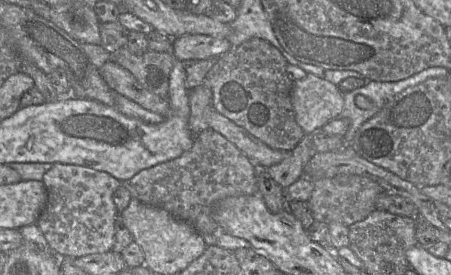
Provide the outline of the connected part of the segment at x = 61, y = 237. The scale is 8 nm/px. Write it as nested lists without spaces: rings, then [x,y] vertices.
[[[54,163],[43,176],[47,202],[36,221],[51,251],[58,257],[78,258],[110,251],[119,215],[113,193],[121,181],[107,172],[89,167]]]

